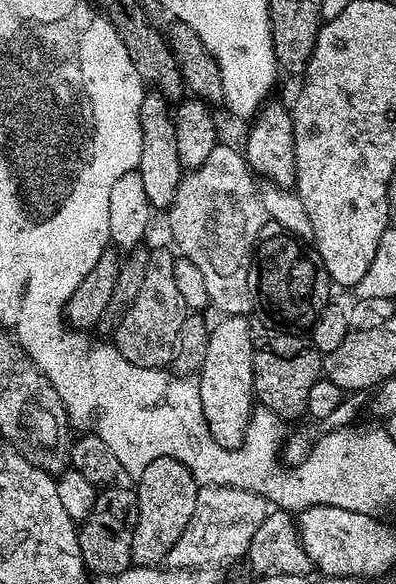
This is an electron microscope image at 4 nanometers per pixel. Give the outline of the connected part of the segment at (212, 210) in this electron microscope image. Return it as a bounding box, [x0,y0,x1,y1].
[168,142,268,316]

